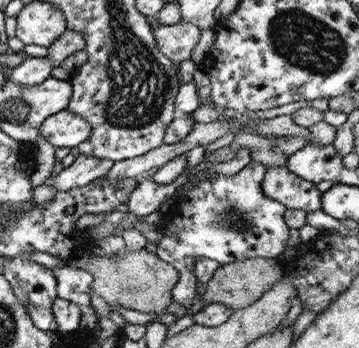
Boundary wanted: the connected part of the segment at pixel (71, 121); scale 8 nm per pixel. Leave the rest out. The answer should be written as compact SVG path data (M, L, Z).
M62 110L50 115L39 128L39 135L53 148L74 147L86 141L90 127L82 117Z

